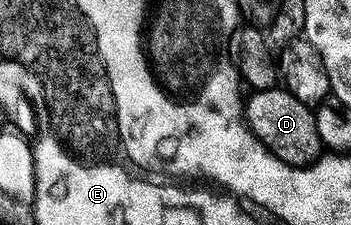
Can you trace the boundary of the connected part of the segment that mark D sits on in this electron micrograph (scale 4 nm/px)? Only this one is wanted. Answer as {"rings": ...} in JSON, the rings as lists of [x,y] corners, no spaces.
{"rings":[[[287,88],[257,90],[246,102],[246,121],[254,136],[278,160],[291,166],[309,167],[325,153],[326,147],[318,136],[318,124],[313,107],[307,106]]]}

